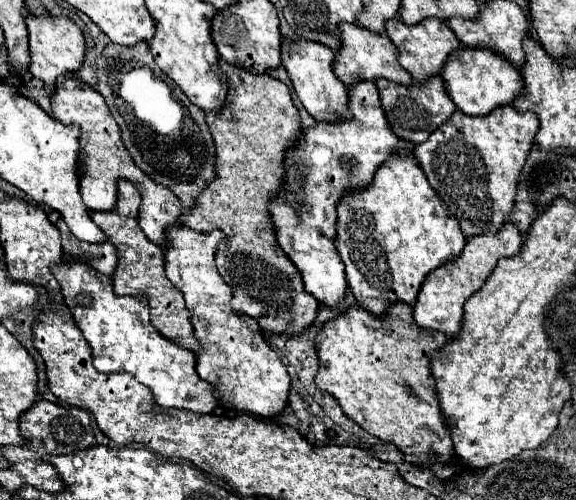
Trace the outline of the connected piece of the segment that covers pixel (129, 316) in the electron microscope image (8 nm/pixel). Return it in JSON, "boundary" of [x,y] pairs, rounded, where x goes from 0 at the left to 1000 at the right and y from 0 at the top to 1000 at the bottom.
{"boundary":[[[118,506],[90,534],[90,546],[104,566],[104,578],[111,578],[111,602],[135,646],[135,658],[160,694],[167,738],[177,746],[229,746],[247,770],[260,774],[271,806],[285,818],[309,814],[337,826],[365,826],[375,814],[368,770],[351,762],[340,746],[340,710],[271,666],[260,646],[260,610],[253,596],[201,590],[194,554],[156,534],[149,518],[132,518]]]}

